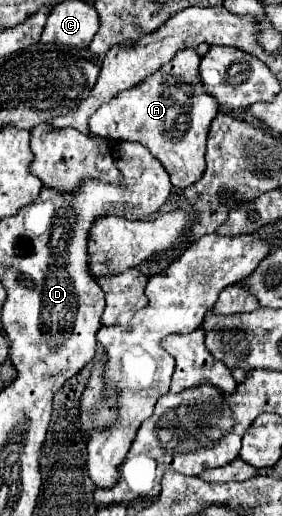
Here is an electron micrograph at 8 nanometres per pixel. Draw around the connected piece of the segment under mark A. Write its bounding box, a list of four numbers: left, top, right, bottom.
[90,50,218,188]

